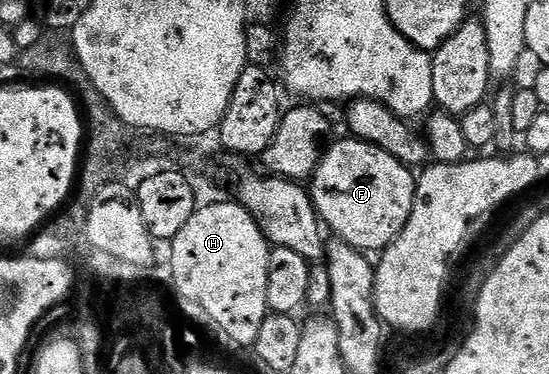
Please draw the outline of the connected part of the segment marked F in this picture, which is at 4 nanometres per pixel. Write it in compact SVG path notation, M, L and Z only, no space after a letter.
M358 138L348 139L337 140L324 149L321 161L317 163L317 169L311 177L313 205L317 207L317 214L326 229L332 235L334 232L333 236L338 241L345 241L361 253L377 254L388 248L390 242L401 235L403 226L407 226L417 193L417 176L410 165L392 156L380 145Z

